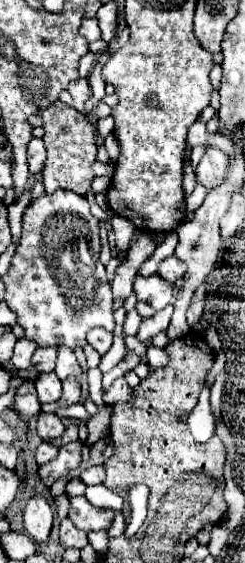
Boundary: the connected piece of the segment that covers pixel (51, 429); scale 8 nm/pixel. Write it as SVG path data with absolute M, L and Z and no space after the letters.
M41 413L37 417L37 433L43 441L51 441L51 439L59 439L65 431L65 425L61 423L61 419L55 413Z

